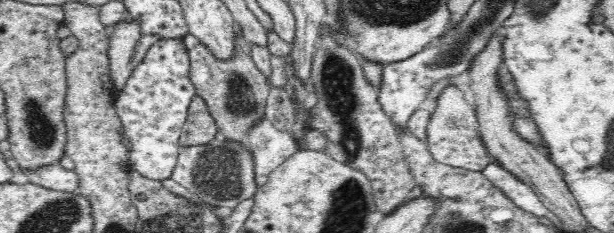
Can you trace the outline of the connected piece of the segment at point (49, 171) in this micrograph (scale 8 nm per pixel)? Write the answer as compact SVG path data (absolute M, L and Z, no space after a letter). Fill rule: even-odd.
M59 162L38 167L37 169L20 169L30 183L40 185L58 192L78 192L77 174L63 168Z

